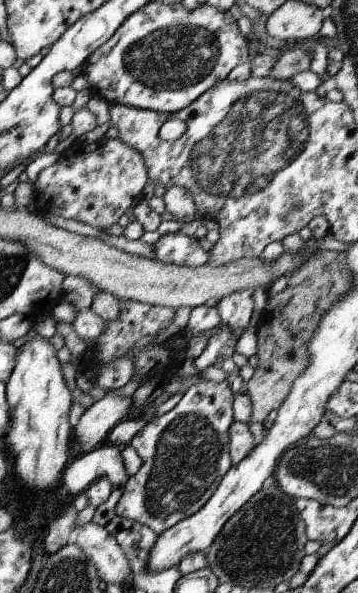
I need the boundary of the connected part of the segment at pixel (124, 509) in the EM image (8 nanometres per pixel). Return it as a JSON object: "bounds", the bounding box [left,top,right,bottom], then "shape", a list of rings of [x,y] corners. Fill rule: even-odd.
{"bounds":[116,381,234,535],"shape":[[[198,381],[168,413],[146,423],[130,441],[142,465],[128,477],[116,503],[116,515],[148,527],[156,535],[194,515],[232,467],[228,451],[232,405],[234,393],[226,381]]]}

